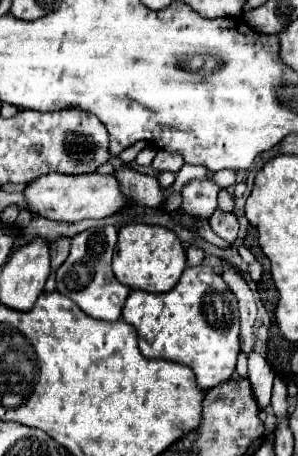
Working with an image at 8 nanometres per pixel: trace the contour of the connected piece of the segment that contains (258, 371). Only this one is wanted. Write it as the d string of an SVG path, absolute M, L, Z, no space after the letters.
M253 352L249 356L249 382L251 382L251 388L253 388L253 394L255 394L259 408L269 406L273 378L275 378L275 372L267 364L267 360L261 354Z

